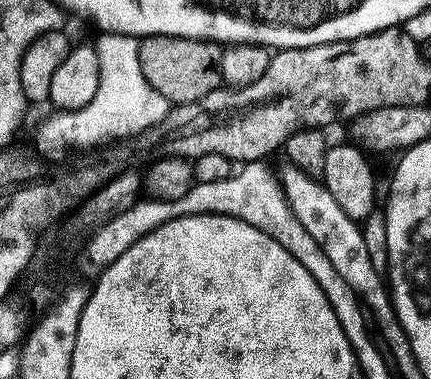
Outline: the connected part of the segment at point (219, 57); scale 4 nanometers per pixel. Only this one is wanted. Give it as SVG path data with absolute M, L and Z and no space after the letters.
M152 34L139 41L138 51L144 80L148 80L148 84L152 84L152 88L156 88L156 92L160 92L160 96L164 96L171 104L196 104L201 98L208 96L208 92L223 85L224 50L219 43L211 42L209 38Z

